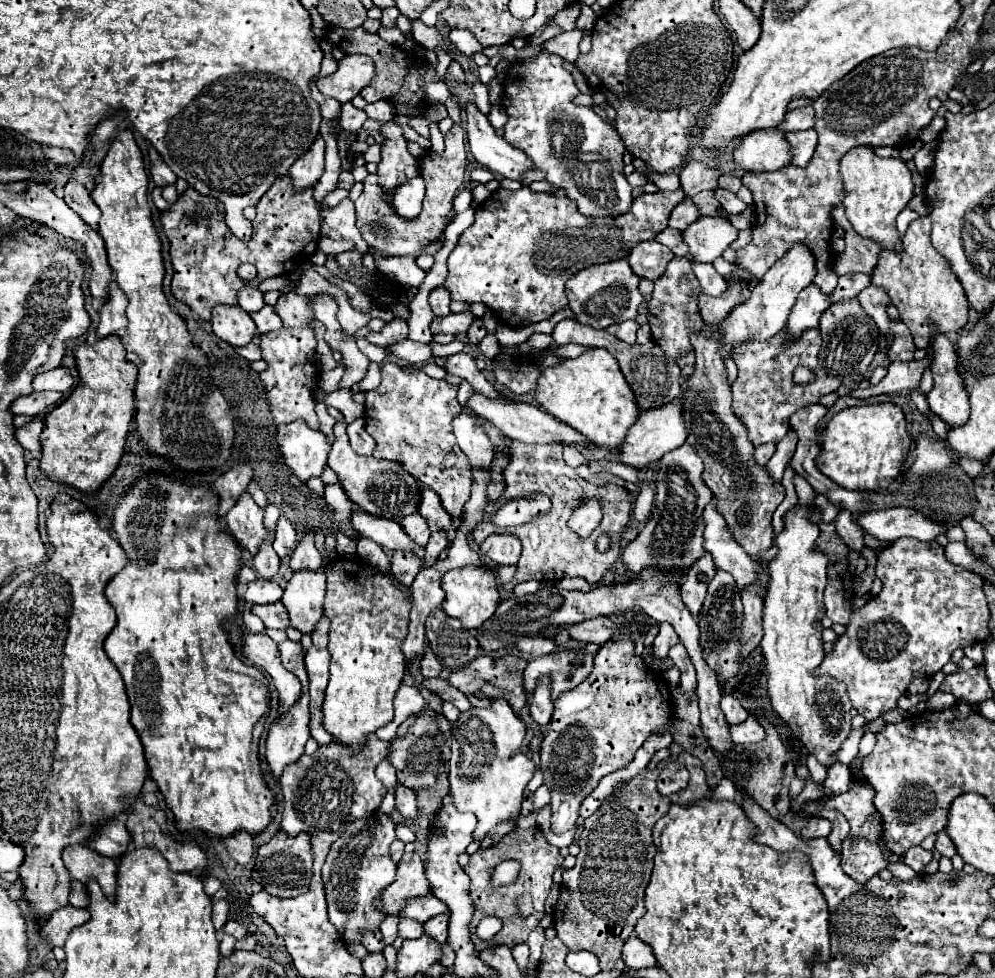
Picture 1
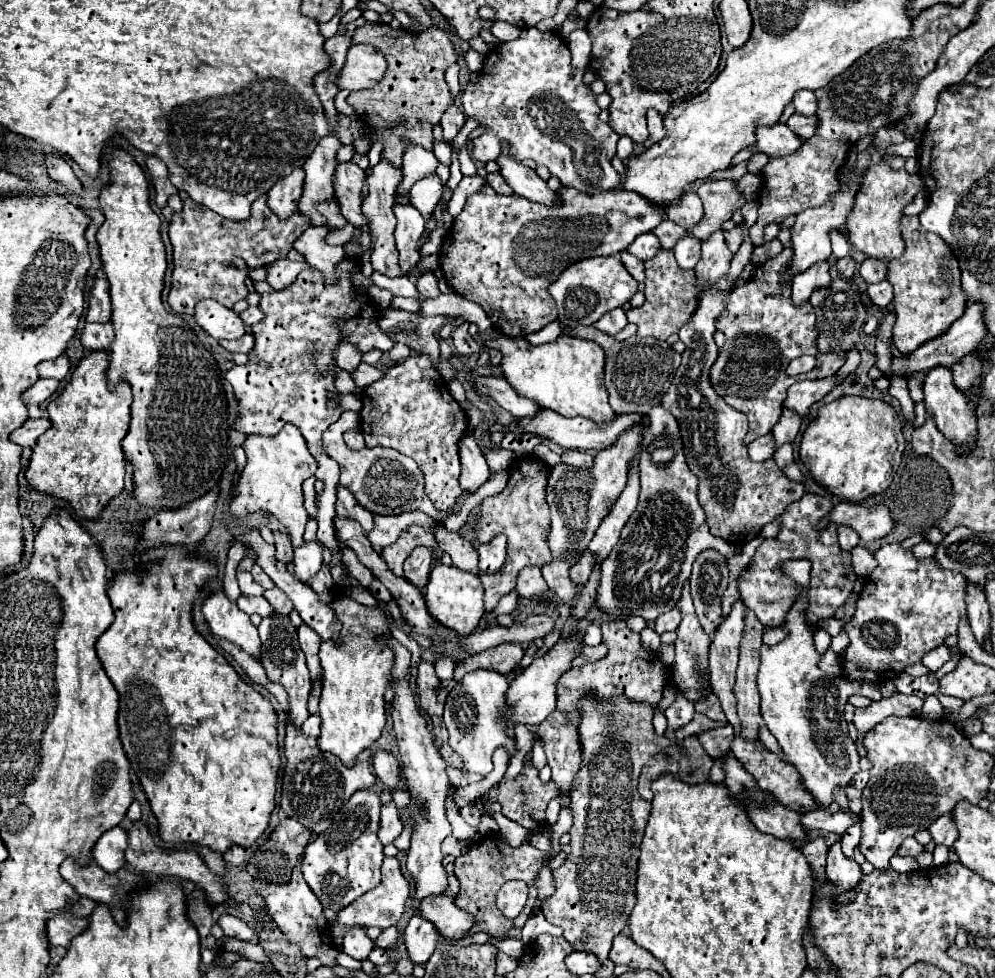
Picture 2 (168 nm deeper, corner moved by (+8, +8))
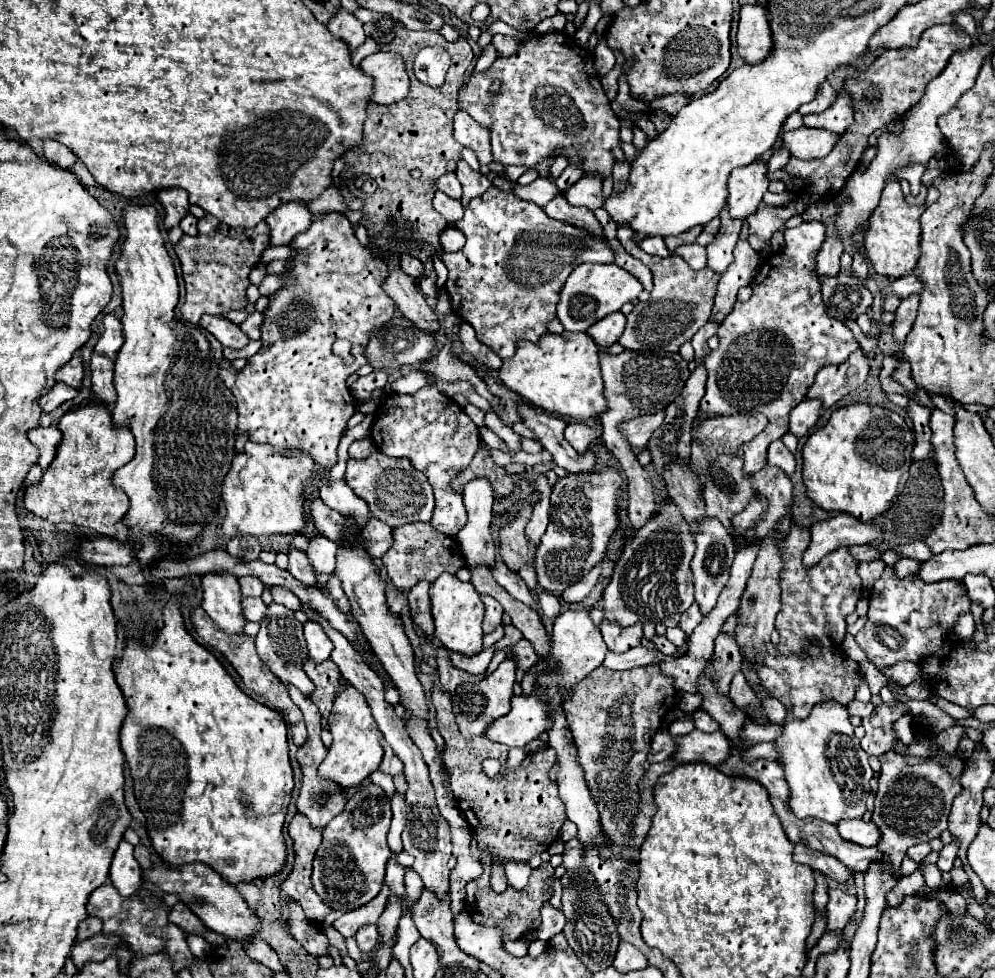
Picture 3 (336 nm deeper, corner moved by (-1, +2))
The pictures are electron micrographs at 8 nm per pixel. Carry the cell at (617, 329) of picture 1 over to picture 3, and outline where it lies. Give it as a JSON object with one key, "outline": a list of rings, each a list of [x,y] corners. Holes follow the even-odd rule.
{"outline":[[[617,311],[599,319],[595,325],[591,325],[591,329],[587,329],[587,333],[595,339],[597,345],[609,347],[621,337],[623,329],[625,329],[625,315]]]}

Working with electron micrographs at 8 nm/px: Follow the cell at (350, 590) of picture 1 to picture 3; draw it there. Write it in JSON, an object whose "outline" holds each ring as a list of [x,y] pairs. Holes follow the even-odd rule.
{"outline":[[[345,683],[345,691],[341,691],[339,697],[335,699],[333,711],[329,715],[329,731],[333,735],[333,745],[329,747],[325,761],[317,769],[319,777],[337,783],[343,789],[359,787],[361,781],[367,779],[381,765],[381,757],[383,757],[381,739],[383,739],[383,735],[379,733],[377,725],[375,725],[371,709],[365,703],[365,697],[359,695],[357,689],[353,689],[347,683]]]}

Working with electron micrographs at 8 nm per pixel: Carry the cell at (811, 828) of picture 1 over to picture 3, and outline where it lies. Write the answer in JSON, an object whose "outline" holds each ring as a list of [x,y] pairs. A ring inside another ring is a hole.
{"outline":[[[851,819],[851,821],[839,821],[837,825],[839,835],[845,841],[863,845],[863,847],[875,847],[881,841],[881,833],[873,821],[863,821],[863,819]]]}

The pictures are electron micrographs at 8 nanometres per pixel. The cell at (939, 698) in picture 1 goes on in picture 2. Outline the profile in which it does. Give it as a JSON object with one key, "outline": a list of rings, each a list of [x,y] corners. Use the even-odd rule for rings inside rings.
{"outline":[[[930,695],[930,697],[926,697],[924,699],[924,707],[922,707],[922,715],[926,717],[926,719],[940,719],[942,717],[942,713],[944,713],[944,707],[940,705],[940,701],[936,699],[936,695]]]}

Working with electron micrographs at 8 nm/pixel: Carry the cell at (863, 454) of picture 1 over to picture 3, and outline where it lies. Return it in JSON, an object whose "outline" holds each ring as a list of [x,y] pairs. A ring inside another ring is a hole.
{"outline":[[[849,405],[833,411],[827,425],[815,431],[803,447],[803,483],[807,497],[825,511],[841,511],[867,523],[891,507],[901,477],[909,471],[913,461],[911,453],[915,447],[915,435],[907,429],[905,419],[897,413],[869,405]]]}

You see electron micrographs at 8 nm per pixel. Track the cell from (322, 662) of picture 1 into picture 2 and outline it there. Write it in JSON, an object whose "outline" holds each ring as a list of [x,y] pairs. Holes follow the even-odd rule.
{"outline":[[[302,625],[298,629],[298,641],[300,641],[300,649],[306,655],[306,663],[310,669],[310,677],[312,683],[320,679],[322,675],[322,667],[320,667],[320,659],[318,659],[318,651],[320,651],[320,635],[316,631],[312,631],[308,625]]]}

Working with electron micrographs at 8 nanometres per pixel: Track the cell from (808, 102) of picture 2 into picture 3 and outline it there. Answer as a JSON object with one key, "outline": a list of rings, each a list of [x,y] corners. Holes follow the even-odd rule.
{"outline":[[[823,81],[823,83],[819,85],[819,91],[817,91],[815,99],[813,99],[811,103],[807,103],[807,105],[801,105],[801,107],[799,107],[799,113],[801,113],[801,115],[821,113],[821,111],[825,111],[833,101],[835,101],[835,89],[829,85],[829,81]]]}

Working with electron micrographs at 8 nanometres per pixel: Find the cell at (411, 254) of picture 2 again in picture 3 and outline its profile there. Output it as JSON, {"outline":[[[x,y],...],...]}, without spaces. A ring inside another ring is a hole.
{"outline":[[[407,255],[407,257],[403,257],[403,259],[401,259],[401,269],[403,269],[403,273],[411,275],[413,279],[419,279],[419,277],[421,277],[421,273],[423,273],[423,263],[421,263],[419,259],[415,259],[415,257]]]}

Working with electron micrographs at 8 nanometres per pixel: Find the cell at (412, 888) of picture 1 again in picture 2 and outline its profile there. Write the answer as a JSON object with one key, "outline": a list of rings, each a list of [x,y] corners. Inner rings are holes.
{"outline":[[[386,857],[384,865],[382,865],[380,885],[374,887],[372,891],[368,891],[366,895],[358,897],[358,901],[350,903],[350,907],[344,907],[338,913],[336,923],[338,925],[374,925],[374,927],[386,929],[386,927],[398,923],[408,897],[410,897],[410,883],[408,883],[408,879],[404,877],[404,873],[400,869],[400,861],[396,857]]]}

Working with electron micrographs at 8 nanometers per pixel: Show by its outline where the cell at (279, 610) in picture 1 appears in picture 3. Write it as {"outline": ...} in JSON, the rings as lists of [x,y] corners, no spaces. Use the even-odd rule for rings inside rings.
{"outline":[[[245,597],[241,607],[243,607],[243,617],[247,621],[261,621],[263,613],[267,609],[267,605],[261,601],[261,597]]]}

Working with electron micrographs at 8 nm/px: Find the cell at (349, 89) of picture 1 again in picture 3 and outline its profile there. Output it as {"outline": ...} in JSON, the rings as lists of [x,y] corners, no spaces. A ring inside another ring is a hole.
{"outline":[[[379,51],[361,61],[361,69],[375,79],[373,101],[391,105],[407,97],[409,77],[405,71],[405,61],[399,53]]]}

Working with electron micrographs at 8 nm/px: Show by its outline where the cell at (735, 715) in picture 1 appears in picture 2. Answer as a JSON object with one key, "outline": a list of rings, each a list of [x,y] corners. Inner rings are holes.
{"outline":[[[710,693],[706,697],[706,701],[696,701],[696,711],[704,713],[712,721],[726,721],[726,715],[722,711],[722,705],[718,703],[718,697],[714,693]]]}

